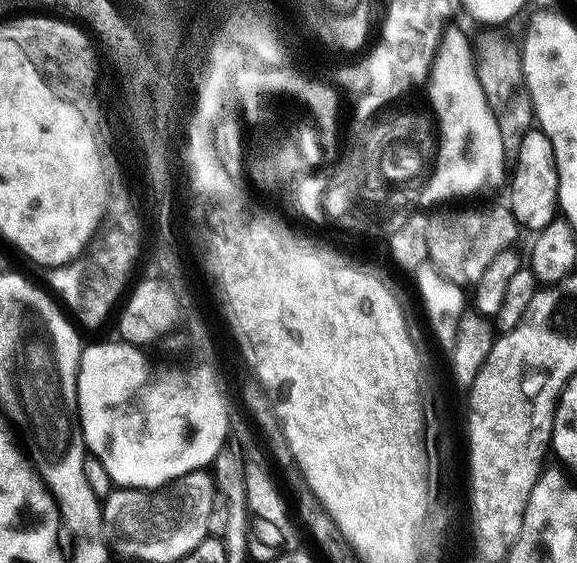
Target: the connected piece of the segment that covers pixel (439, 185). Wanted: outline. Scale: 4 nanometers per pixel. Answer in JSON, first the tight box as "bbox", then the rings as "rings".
{"bbox":[424,77,506,206],"rings":[[[433,77],[426,82],[426,99],[431,105],[433,120],[444,125],[444,129],[437,133],[437,141],[444,145],[444,149],[436,149],[435,165],[424,201],[435,206],[456,195],[470,195],[480,189],[498,186],[504,179],[506,168],[502,135],[481,81],[472,81],[472,77]]]}

